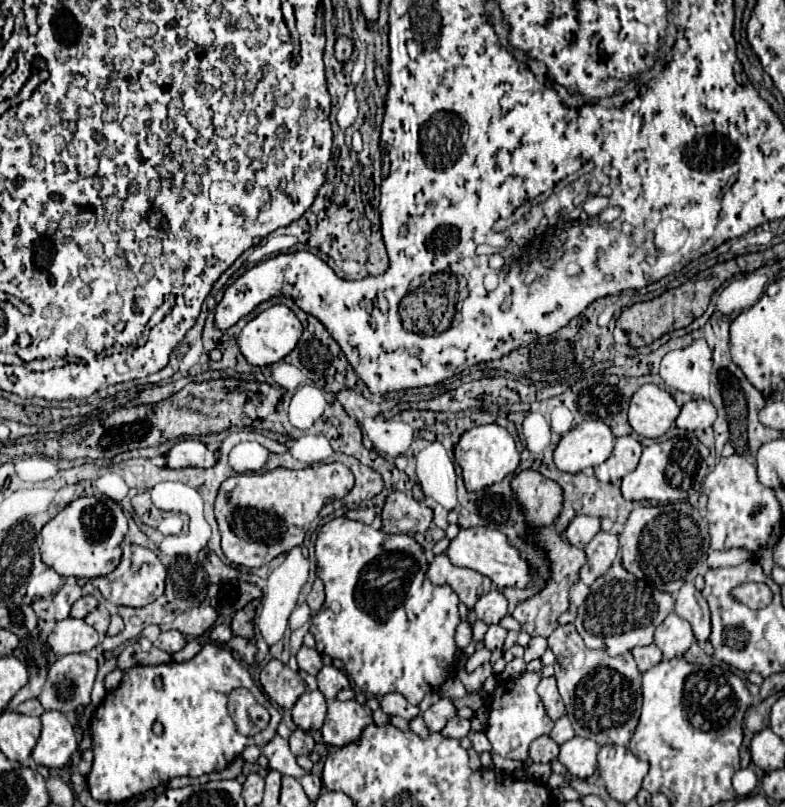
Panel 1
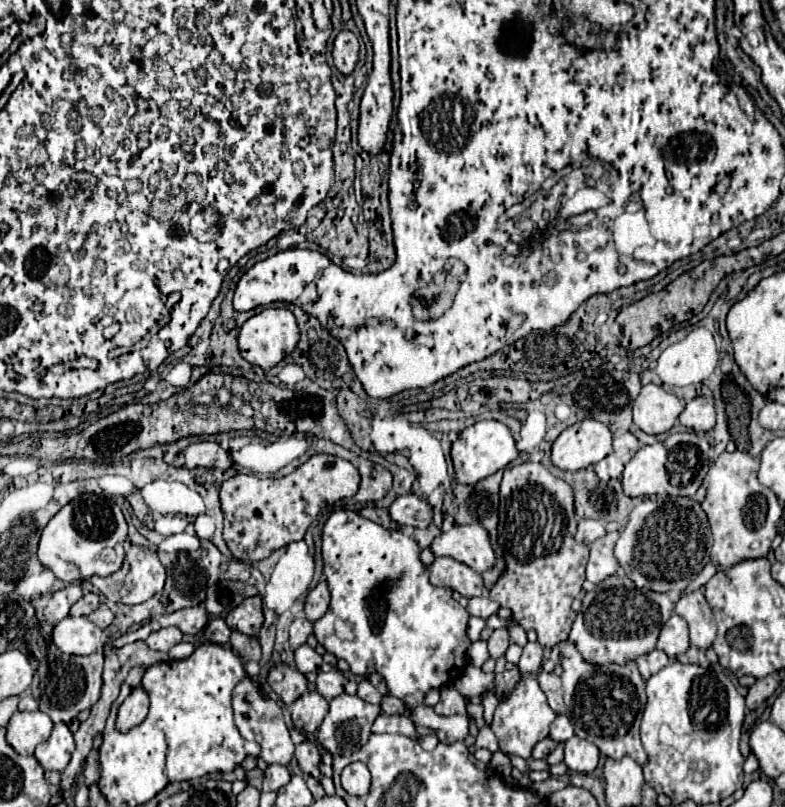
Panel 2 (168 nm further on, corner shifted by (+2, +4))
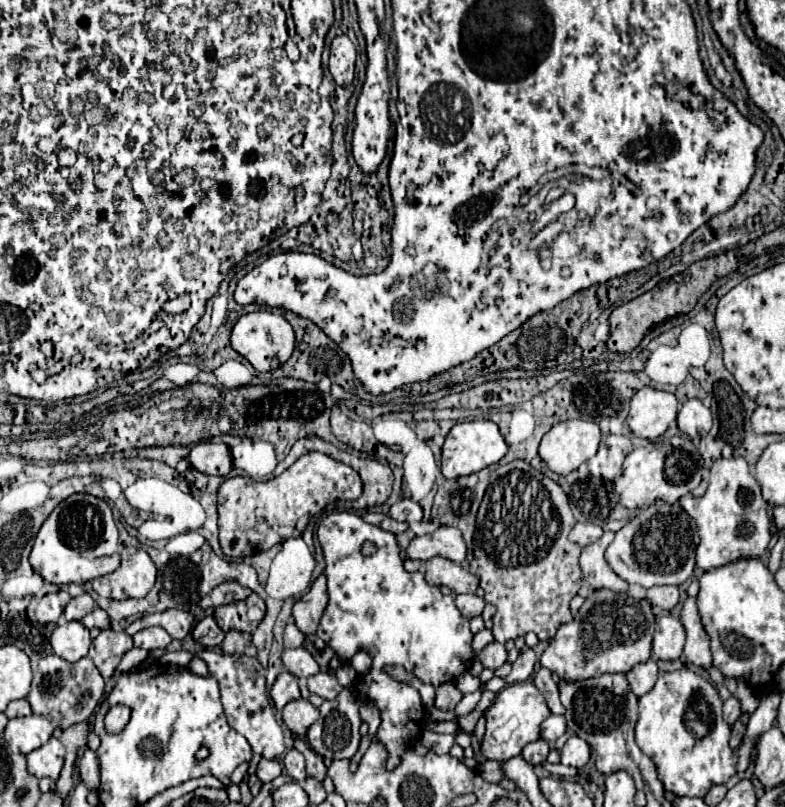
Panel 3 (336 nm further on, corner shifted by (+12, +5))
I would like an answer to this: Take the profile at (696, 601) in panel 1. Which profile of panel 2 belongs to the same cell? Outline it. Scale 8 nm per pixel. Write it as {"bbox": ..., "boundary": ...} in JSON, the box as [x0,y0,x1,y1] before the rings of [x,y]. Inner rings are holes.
{"bbox":[676,590,716,650],"boundary":[[[700,590],[682,596],[676,602],[676,614],[688,622],[690,642],[696,648],[706,650],[712,646],[712,642],[716,638],[716,622],[714,622],[714,614]]]}

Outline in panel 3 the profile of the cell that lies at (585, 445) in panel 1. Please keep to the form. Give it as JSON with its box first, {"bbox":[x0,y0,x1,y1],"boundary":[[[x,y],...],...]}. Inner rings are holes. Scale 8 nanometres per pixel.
{"bbox":[540,421,600,475],"boundary":[[[562,421],[542,437],[540,457],[554,473],[568,475],[596,455],[600,437],[600,427],[592,421]]]}

